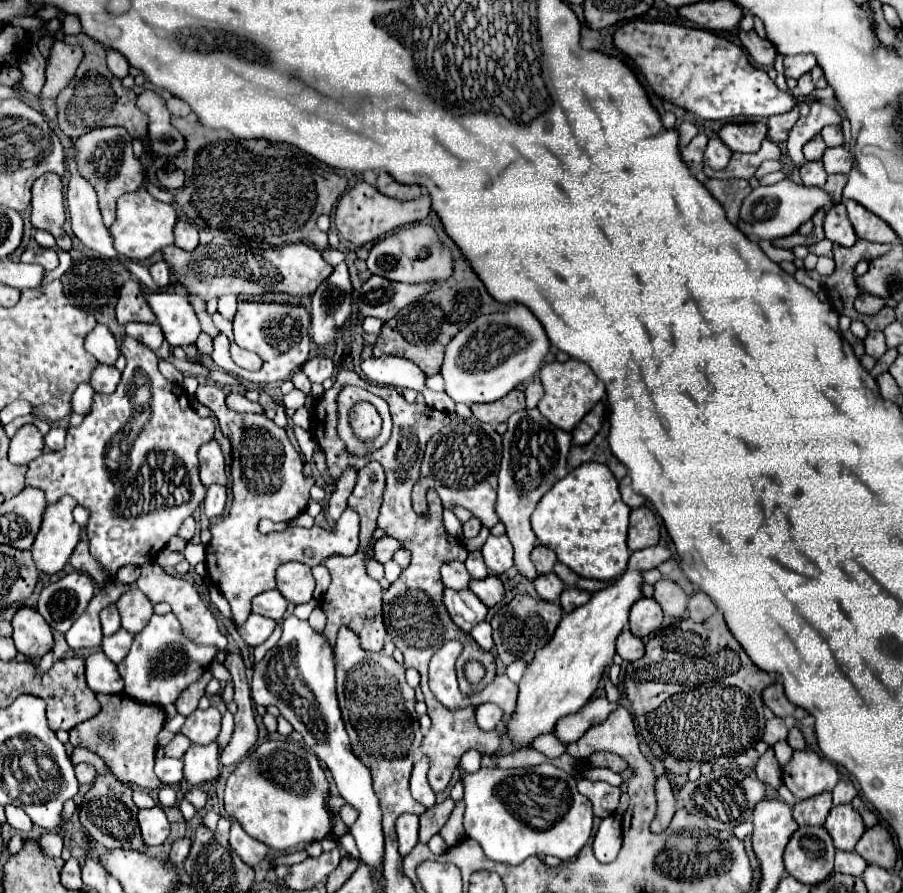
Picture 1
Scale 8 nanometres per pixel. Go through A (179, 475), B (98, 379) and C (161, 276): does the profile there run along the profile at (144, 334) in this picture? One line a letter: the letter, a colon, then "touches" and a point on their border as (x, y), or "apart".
A: touches (139, 341)
B: apart
C: apart

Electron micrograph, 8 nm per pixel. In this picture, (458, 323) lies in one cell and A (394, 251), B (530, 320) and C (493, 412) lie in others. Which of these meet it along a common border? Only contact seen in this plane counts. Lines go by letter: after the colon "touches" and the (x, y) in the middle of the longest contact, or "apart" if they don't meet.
A: touches (450, 275)
B: touches (464, 327)
C: apart

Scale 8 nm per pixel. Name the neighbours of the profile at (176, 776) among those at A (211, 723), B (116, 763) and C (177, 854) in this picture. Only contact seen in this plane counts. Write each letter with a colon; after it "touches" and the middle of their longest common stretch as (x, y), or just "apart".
A: apart
B: touches (157, 774)
C: apart

